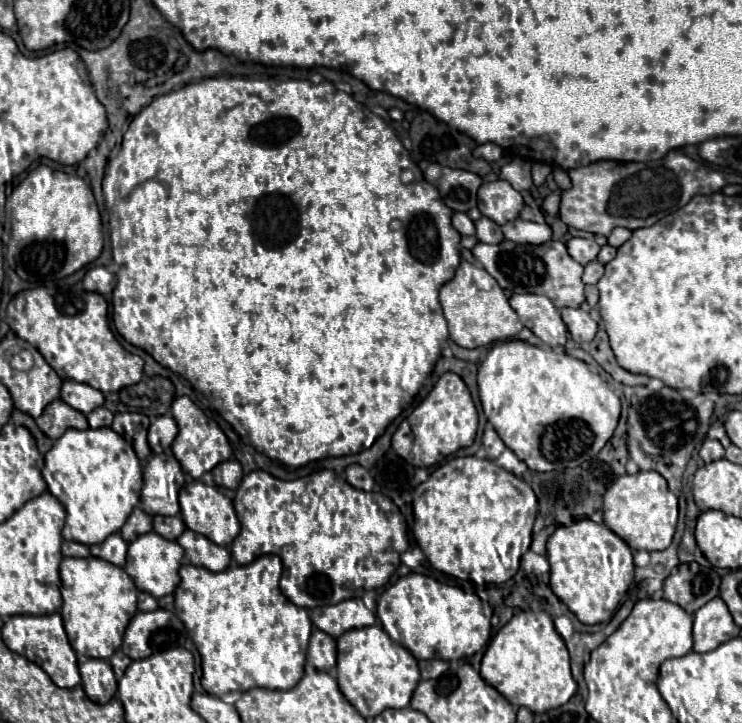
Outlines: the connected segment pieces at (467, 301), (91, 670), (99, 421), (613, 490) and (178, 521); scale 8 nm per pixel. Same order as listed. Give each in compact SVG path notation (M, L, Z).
M461 260L459 268L455 270L455 276L443 284L439 300L449 324L449 338L463 348L477 348L495 340L515 338L523 328L517 312L509 306L505 292L499 288L493 276L489 276L489 272L485 272L485 268L481 268L479 264Z
M85 660L79 666L83 678L83 690L89 700L107 704L117 694L117 678L107 660Z
M101 406L101 408L95 408L93 412L89 412L87 420L89 420L91 428L103 428L103 426L109 426L113 422L113 414Z
M639 470L635 476L621 476L617 478L603 496L603 524L621 536L631 550L665 550L671 544L678 521L678 497L668 488L667 481L659 472L653 470Z
M153 516L153 530L167 540L177 540L185 532L185 524L181 516Z

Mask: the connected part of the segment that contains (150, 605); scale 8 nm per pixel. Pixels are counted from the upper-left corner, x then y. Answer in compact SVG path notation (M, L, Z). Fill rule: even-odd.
M139 592L138 611L149 612L149 610L157 610L157 608L159 608L159 606L157 606L157 600L155 600L151 594Z

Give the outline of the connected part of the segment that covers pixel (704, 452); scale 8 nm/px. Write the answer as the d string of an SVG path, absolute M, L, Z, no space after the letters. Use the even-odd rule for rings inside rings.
M707 438L707 440L703 442L701 450L699 450L699 456L703 458L703 462L719 460L719 458L723 458L723 454L725 454L725 450L723 450L721 442L719 442L719 440L711 440L711 438Z

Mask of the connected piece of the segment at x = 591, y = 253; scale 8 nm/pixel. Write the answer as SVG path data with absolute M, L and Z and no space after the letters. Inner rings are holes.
M571 238L567 242L567 250L569 254L579 262L579 264L589 264L597 258L601 246L595 240L587 240L587 238Z

